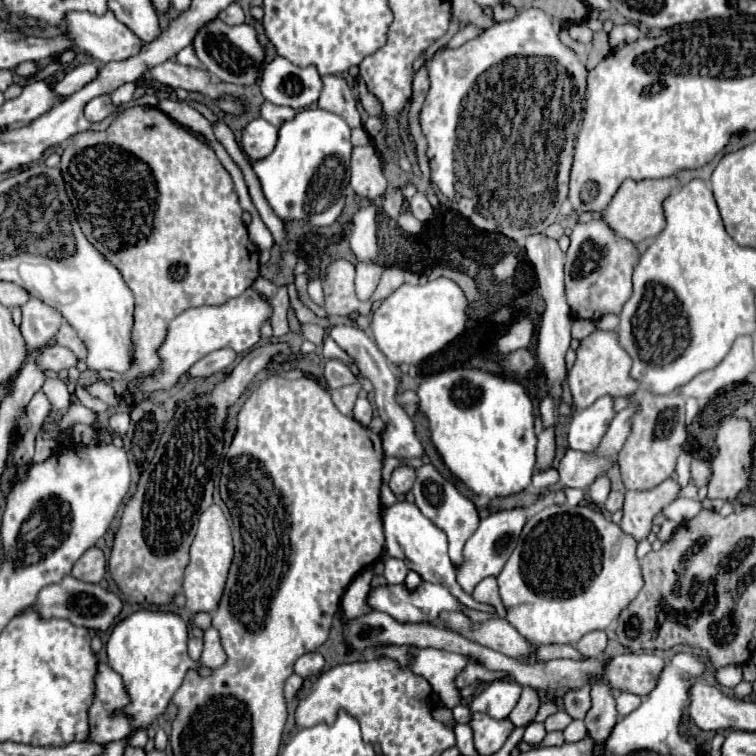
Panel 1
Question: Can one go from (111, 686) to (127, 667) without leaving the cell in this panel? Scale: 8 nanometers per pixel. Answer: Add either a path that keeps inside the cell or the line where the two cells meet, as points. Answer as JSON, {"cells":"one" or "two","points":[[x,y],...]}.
{"cells":"two","points":[[109,664],[117,674],[120,674],[124,689],[128,694],[128,704],[121,710],[122,715],[127,717],[128,722]]}

